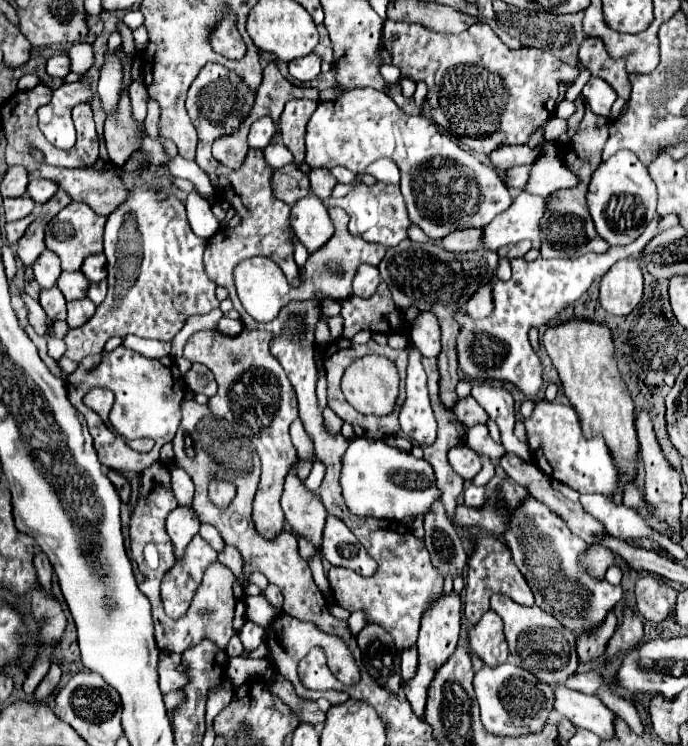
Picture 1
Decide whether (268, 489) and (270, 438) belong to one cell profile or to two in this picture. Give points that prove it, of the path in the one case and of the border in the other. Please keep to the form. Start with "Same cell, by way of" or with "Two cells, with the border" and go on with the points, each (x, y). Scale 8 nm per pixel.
Same cell, by way of (269, 465)

